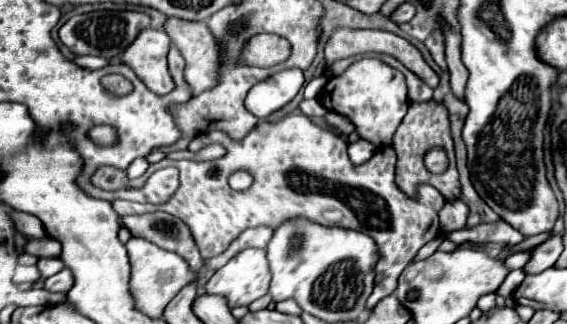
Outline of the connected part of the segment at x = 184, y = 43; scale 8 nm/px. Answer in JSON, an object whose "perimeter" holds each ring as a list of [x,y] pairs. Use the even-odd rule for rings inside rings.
{"perimeter":[[[167,19],[165,21],[165,31],[171,37],[171,41],[179,47],[181,55],[187,61],[185,67],[185,79],[193,89],[193,95],[199,95],[207,89],[213,89],[219,83],[221,75],[221,45],[215,39],[215,35],[209,31],[205,23],[195,23],[195,21],[181,21],[181,19]]]}

